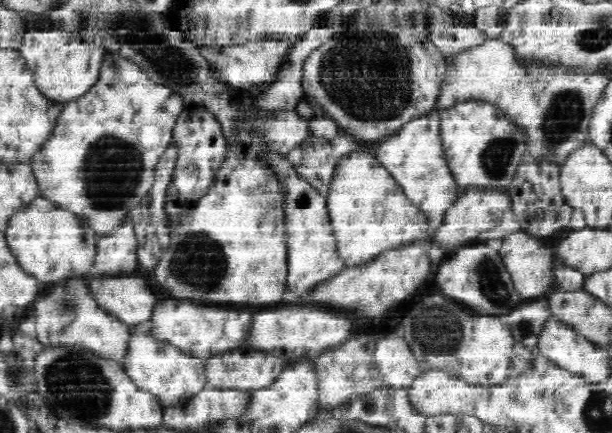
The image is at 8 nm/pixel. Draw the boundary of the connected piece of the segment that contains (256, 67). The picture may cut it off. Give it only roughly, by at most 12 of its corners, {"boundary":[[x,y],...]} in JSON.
{"boundary":[[290,42],[202,45],[218,75],[250,92],[269,84]]}

